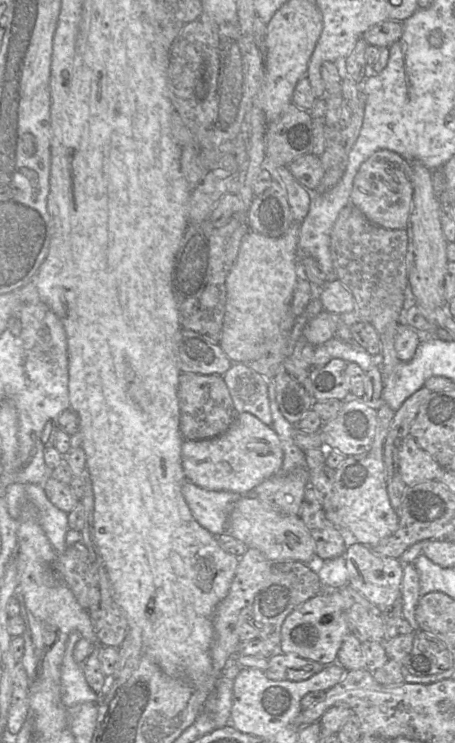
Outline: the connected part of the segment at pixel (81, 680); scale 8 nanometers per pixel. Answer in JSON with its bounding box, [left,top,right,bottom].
[61,633,100,708]

